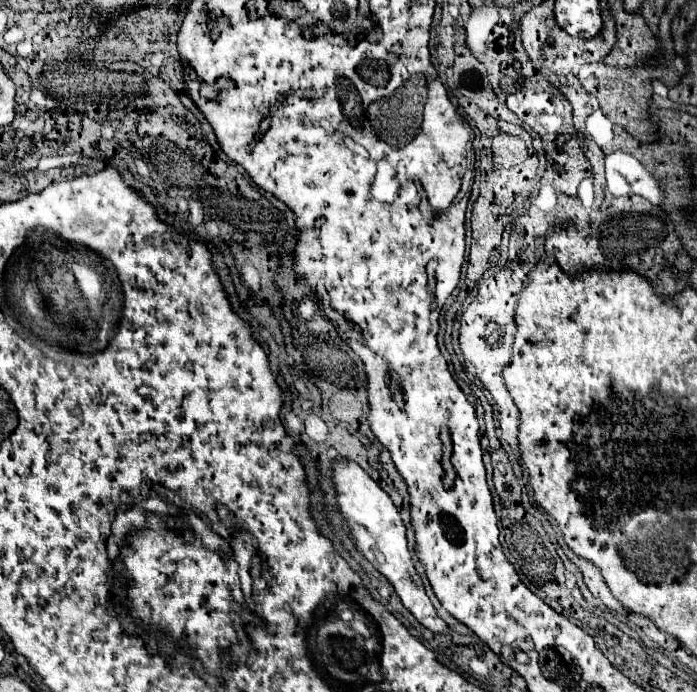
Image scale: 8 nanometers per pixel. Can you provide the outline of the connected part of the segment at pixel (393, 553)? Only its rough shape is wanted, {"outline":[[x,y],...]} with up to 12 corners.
{"outline":[[334,462],[358,550],[432,634],[432,608],[392,498],[358,464]]}

